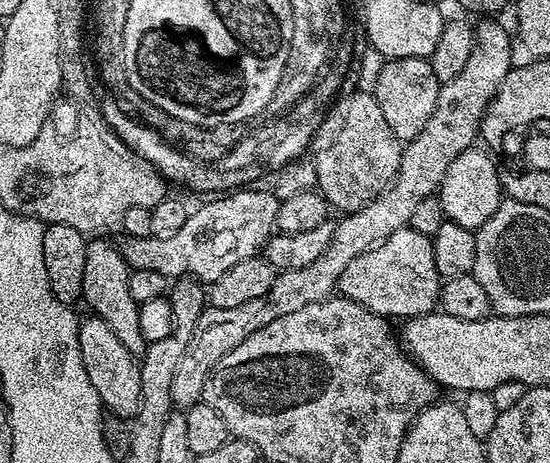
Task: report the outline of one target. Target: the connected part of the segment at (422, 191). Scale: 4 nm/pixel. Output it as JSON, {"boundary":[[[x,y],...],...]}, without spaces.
{"boundary":[[[497,20],[478,21],[471,60],[467,60],[455,80],[441,83],[439,100],[435,100],[435,112],[431,112],[431,120],[427,120],[419,136],[404,143],[399,172],[394,176],[393,183],[379,196],[375,196],[375,200],[363,208],[346,213],[342,217],[345,219],[334,225],[331,244],[327,244],[327,250],[313,264],[280,271],[269,291],[255,300],[247,300],[235,308],[209,306],[199,316],[191,332],[191,340],[179,364],[175,364],[175,373],[171,376],[174,407],[188,408],[202,401],[210,372],[215,364],[219,364],[219,360],[223,360],[223,356],[227,356],[227,352],[231,352],[231,348],[243,344],[243,340],[259,332],[259,328],[267,328],[271,320],[279,320],[279,316],[299,312],[299,308],[307,308],[307,304],[315,304],[330,297],[337,290],[337,281],[339,276],[343,276],[343,268],[347,268],[355,256],[363,256],[363,252],[379,248],[379,244],[384,244],[389,237],[395,236],[395,232],[408,226],[413,209],[440,191],[443,176],[447,176],[447,168],[451,168],[455,156],[478,141],[483,116],[514,65],[513,46],[509,43],[508,32]]]}

